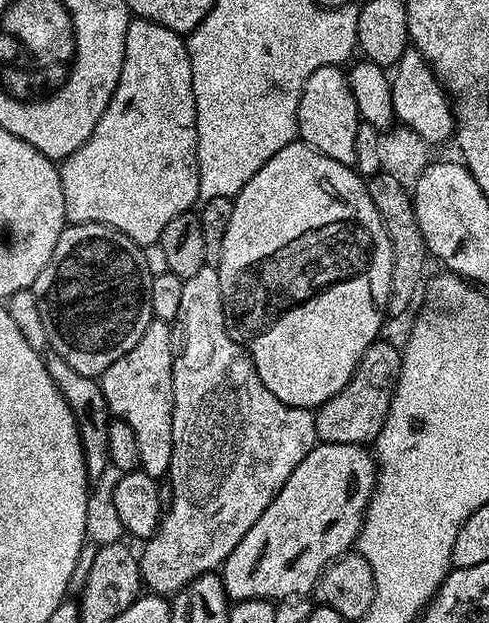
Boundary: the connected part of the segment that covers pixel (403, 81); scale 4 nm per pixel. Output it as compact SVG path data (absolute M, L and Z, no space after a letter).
M415 50L405 52L400 61L394 65L391 73L392 105L396 120L403 127L418 134L428 146L440 144L443 140L451 141L454 136L454 117L449 97L440 86L436 74L422 54Z

